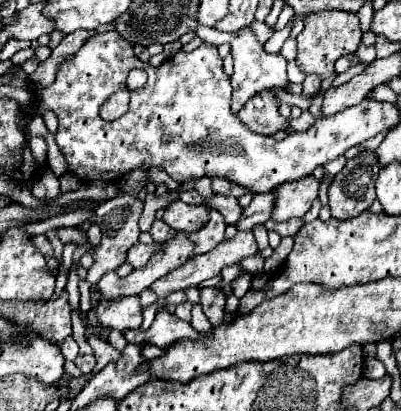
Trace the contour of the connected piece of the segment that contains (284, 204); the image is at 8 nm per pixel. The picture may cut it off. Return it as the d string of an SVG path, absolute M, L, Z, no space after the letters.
M313 175L301 177L301 181L287 181L285 185L277 185L277 189L273 189L277 201L273 205L271 221L281 223L293 217L303 217L317 199L319 185L321 181L317 181Z

